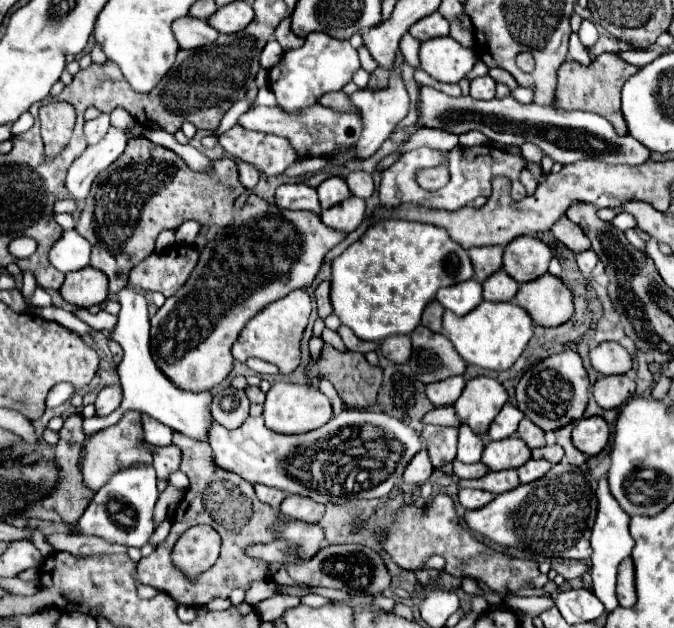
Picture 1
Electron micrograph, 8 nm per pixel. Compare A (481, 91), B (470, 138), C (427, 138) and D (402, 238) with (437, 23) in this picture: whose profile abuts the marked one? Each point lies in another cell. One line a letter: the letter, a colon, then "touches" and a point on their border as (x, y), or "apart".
A: apart
B: apart
C: apart
D: apart

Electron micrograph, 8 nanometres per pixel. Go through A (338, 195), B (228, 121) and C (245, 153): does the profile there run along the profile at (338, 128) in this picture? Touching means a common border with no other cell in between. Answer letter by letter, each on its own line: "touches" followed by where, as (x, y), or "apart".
A: apart
B: touches (242, 113)
C: touches (272, 134)

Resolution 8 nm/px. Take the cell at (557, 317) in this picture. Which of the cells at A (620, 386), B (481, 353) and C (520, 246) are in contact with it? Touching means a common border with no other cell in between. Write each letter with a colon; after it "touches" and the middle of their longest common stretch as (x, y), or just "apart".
A: apart
B: touches (525, 311)
C: touches (533, 278)

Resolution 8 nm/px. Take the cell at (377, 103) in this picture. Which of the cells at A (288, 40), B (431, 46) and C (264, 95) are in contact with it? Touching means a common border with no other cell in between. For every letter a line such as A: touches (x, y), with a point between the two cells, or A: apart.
A: apart
B: apart
C: apart

